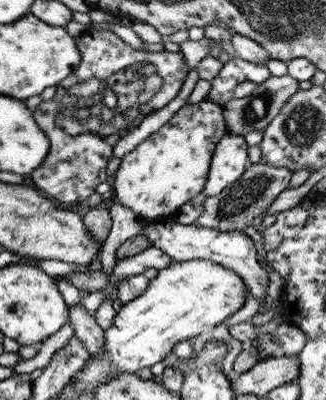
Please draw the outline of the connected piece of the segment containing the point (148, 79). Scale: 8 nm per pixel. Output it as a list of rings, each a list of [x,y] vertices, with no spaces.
[[[88,28],[85,33],[74,39],[81,53],[79,66],[57,84],[55,96],[51,100],[42,101],[32,111],[35,122],[51,143],[44,164],[31,176],[33,187],[49,199],[63,204],[85,204],[86,199],[96,192],[97,186],[105,183],[106,167],[113,157],[115,143],[127,135],[127,131],[141,126],[143,117],[166,107],[179,94],[190,70],[181,51],[135,50],[111,30]]]

